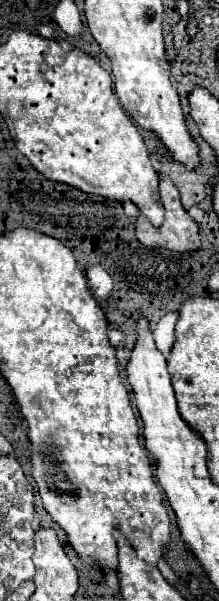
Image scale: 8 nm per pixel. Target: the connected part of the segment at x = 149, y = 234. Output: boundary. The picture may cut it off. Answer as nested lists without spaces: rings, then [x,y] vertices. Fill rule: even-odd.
[[[161,175],[159,191],[161,203],[165,207],[165,223],[161,227],[153,227],[143,215],[139,215],[137,241],[145,247],[163,247],[175,253],[197,251],[201,247],[199,227],[183,209],[179,201],[179,191],[165,175]]]

